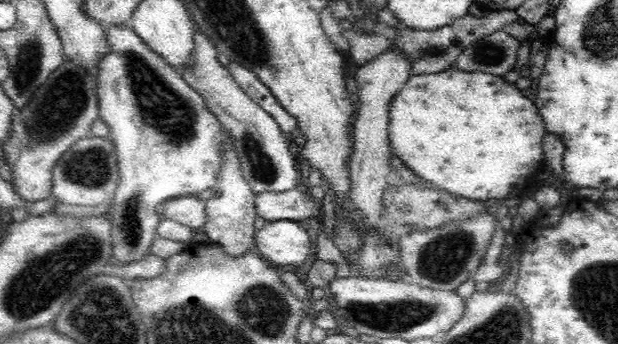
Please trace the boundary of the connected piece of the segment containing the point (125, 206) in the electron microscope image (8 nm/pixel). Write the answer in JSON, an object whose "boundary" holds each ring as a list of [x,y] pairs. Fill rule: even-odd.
{"boundary":[[[131,24],[109,28],[105,32],[105,41],[109,45],[109,54],[98,64],[96,95],[100,119],[108,126],[119,173],[118,188],[107,215],[111,225],[112,259],[117,263],[126,263],[149,254],[151,242],[157,238],[157,205],[163,206],[173,198],[197,196],[216,184],[217,170],[223,164],[221,154],[225,149],[221,138],[225,134],[217,117],[209,112],[202,96],[141,40]]]}

